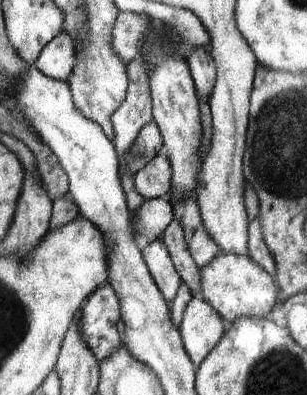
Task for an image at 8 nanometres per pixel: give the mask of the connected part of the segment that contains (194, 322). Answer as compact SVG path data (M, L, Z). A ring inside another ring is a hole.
M203 297L191 298L185 306L178 327L185 351L195 369L209 355L209 352L222 340L226 332L222 317Z

